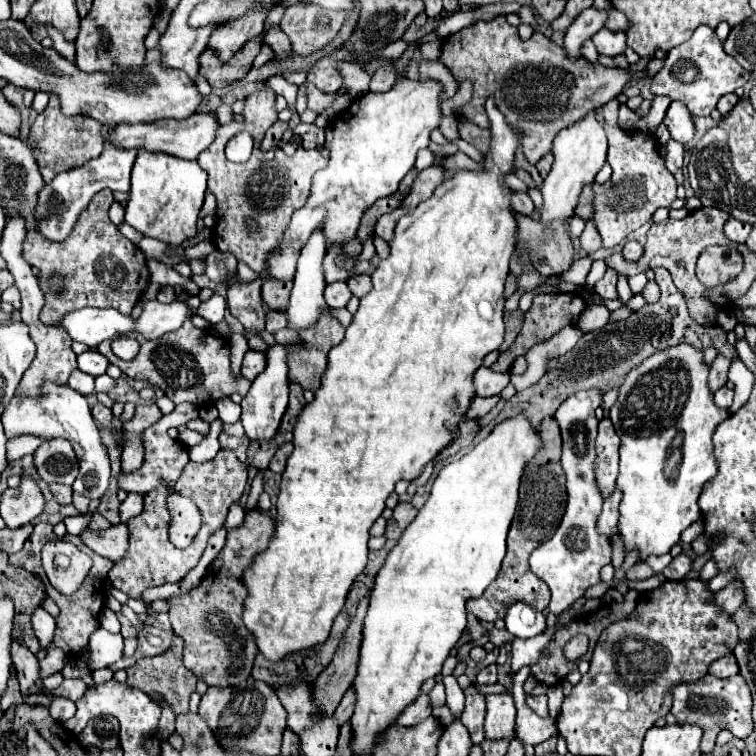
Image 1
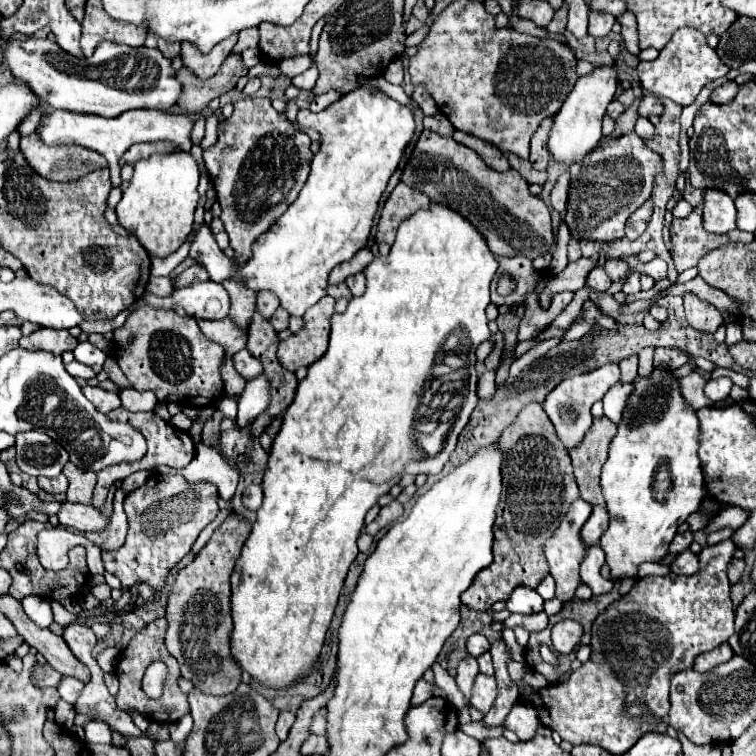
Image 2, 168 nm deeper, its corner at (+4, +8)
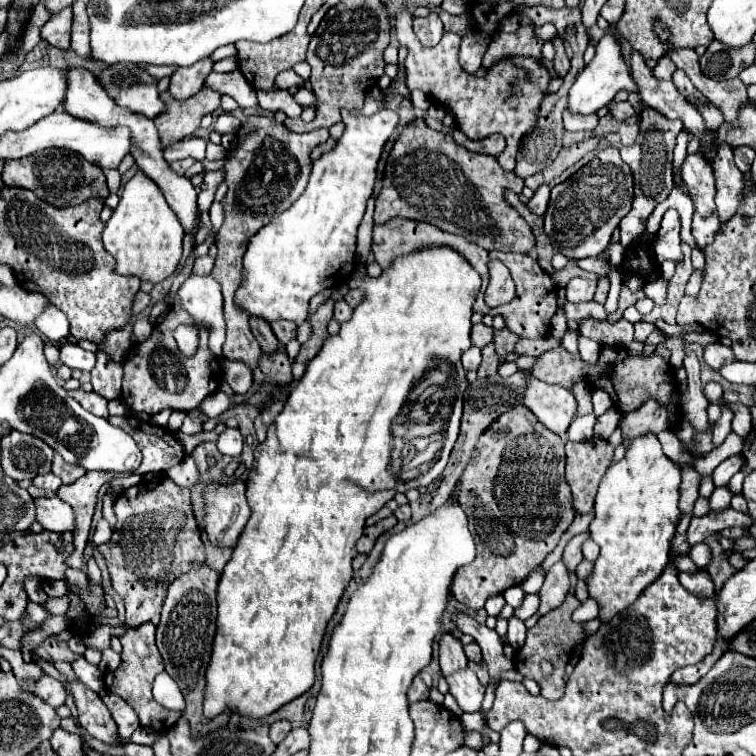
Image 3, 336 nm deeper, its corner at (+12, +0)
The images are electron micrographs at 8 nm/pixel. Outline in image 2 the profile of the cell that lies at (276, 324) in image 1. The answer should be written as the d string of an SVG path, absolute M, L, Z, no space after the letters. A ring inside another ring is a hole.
M278 309L274 315L272 315L272 319L270 319L270 323L274 325L274 329L276 331L284 331L284 329L288 329L288 319L290 319L290 313L286 311L286 309Z

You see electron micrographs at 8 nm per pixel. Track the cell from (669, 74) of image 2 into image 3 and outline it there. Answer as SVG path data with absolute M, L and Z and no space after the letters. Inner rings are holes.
M668 55L660 57L656 67L652 69L652 75L658 79L658 81L672 81L672 75L676 71L676 65L672 63L672 59Z

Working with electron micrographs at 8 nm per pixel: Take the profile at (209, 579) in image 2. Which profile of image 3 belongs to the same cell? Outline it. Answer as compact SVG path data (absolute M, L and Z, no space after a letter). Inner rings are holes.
M202 565L198 571L188 571L174 579L168 587L164 605L162 605L162 619L156 629L156 645L166 665L166 673L178 683L184 699L186 709L182 717L188 717L192 733L200 737L200 733L210 733L212 729L226 725L230 721L230 713L224 711L214 719L206 719L202 715L204 703L204 689L206 689L206 669L212 657L212 643L216 633L216 587L220 575Z

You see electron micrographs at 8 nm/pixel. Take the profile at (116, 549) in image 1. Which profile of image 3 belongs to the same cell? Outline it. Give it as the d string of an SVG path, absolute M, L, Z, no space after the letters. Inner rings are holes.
M58 497L36 499L36 521L44 529L56 531L56 533L72 531L74 525L76 525L74 509Z

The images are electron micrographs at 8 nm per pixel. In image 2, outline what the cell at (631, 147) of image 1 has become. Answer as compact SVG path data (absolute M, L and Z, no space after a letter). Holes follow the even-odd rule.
M636 131L622 135L612 145L588 153L584 161L570 167L570 191L564 223L578 241L616 241L624 237L628 217L652 195L654 171L662 167L660 157L650 151Z

